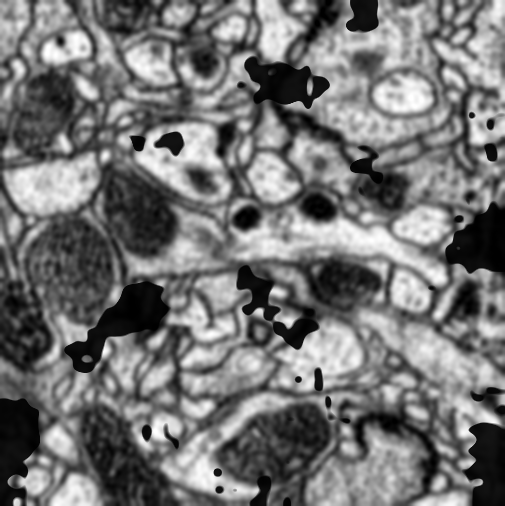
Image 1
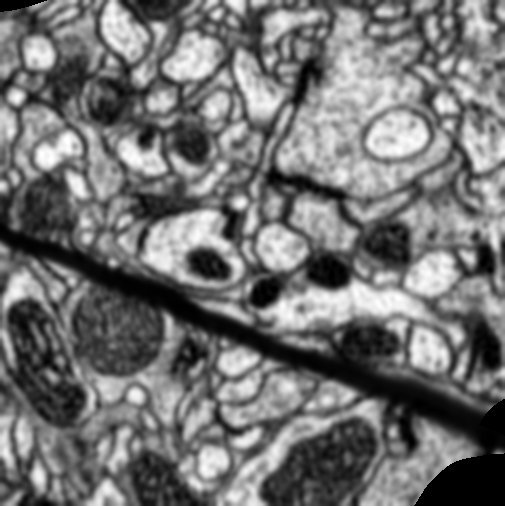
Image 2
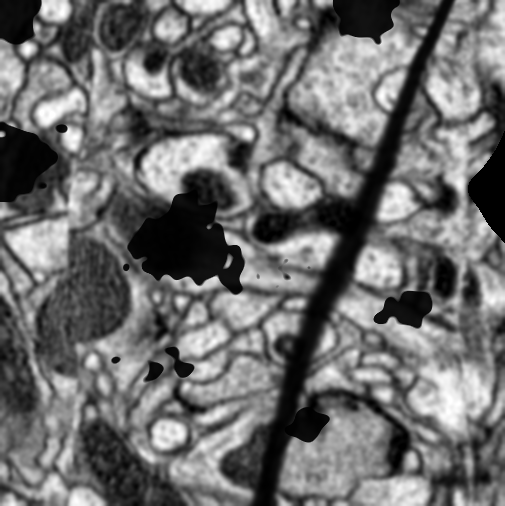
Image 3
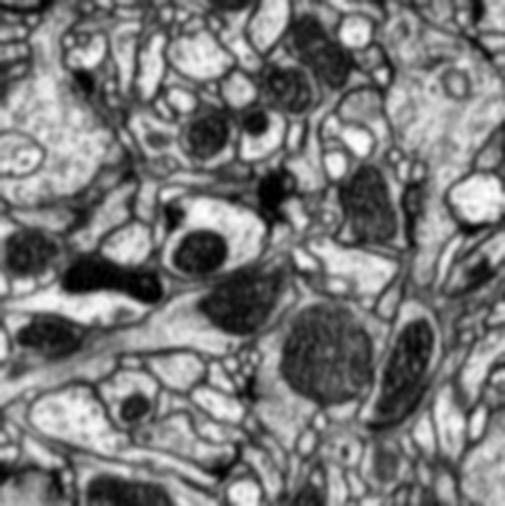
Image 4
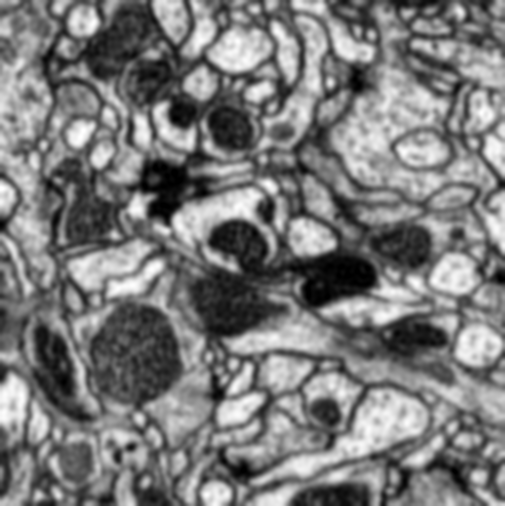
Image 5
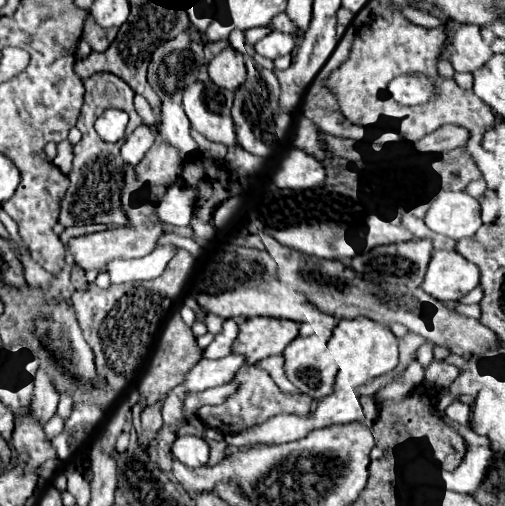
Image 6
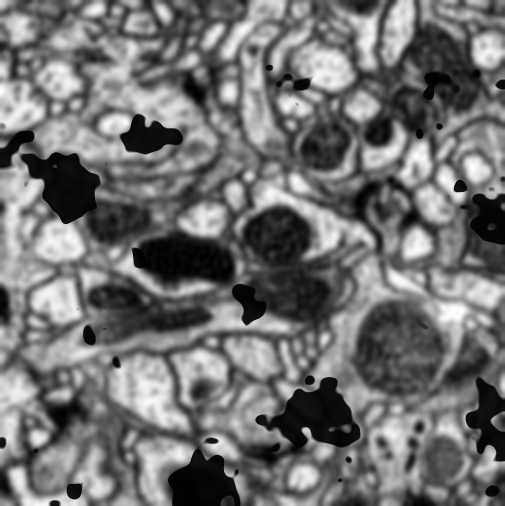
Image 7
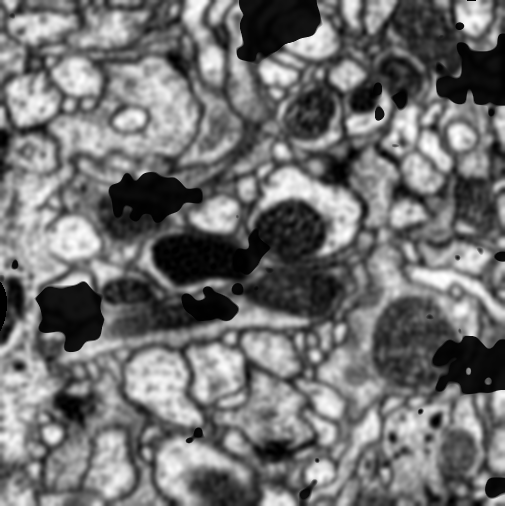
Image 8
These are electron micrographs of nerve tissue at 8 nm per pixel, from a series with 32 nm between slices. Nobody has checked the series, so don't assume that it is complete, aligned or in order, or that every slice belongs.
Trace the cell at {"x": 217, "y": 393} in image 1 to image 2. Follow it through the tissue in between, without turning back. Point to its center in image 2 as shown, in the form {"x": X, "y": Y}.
{"x": 284, "y": 393}

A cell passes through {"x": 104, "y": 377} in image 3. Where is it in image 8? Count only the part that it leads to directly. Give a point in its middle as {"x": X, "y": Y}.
{"x": 391, "y": 403}

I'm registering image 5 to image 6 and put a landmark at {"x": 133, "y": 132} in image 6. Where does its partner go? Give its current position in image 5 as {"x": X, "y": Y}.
{"x": 100, "y": 141}

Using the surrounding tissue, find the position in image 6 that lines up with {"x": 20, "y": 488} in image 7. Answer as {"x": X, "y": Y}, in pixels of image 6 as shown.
{"x": 475, "y": 466}

